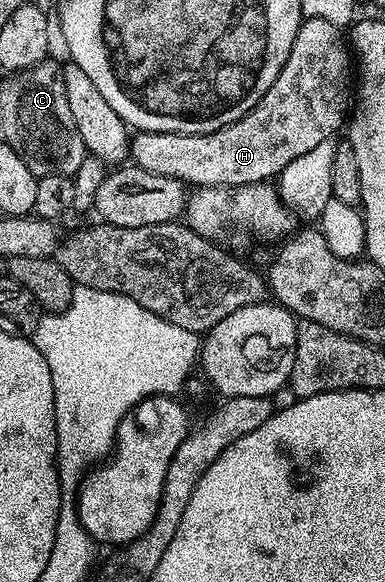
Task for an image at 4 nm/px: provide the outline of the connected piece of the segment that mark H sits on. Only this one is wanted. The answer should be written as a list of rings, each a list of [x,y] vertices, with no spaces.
[[[321,17],[304,18],[297,29],[293,49],[289,49],[289,57],[281,73],[277,73],[277,81],[269,85],[261,101],[257,101],[257,105],[249,114],[241,116],[237,121],[213,133],[190,135],[140,131],[130,140],[129,159],[134,166],[145,169],[149,173],[161,173],[161,177],[179,179],[192,188],[240,187],[246,183],[271,181],[283,172],[289,161],[297,161],[297,157],[305,157],[305,153],[321,145],[321,141],[335,139],[338,131],[340,134],[348,118],[352,99],[353,55],[344,32],[337,25],[322,20]]]

